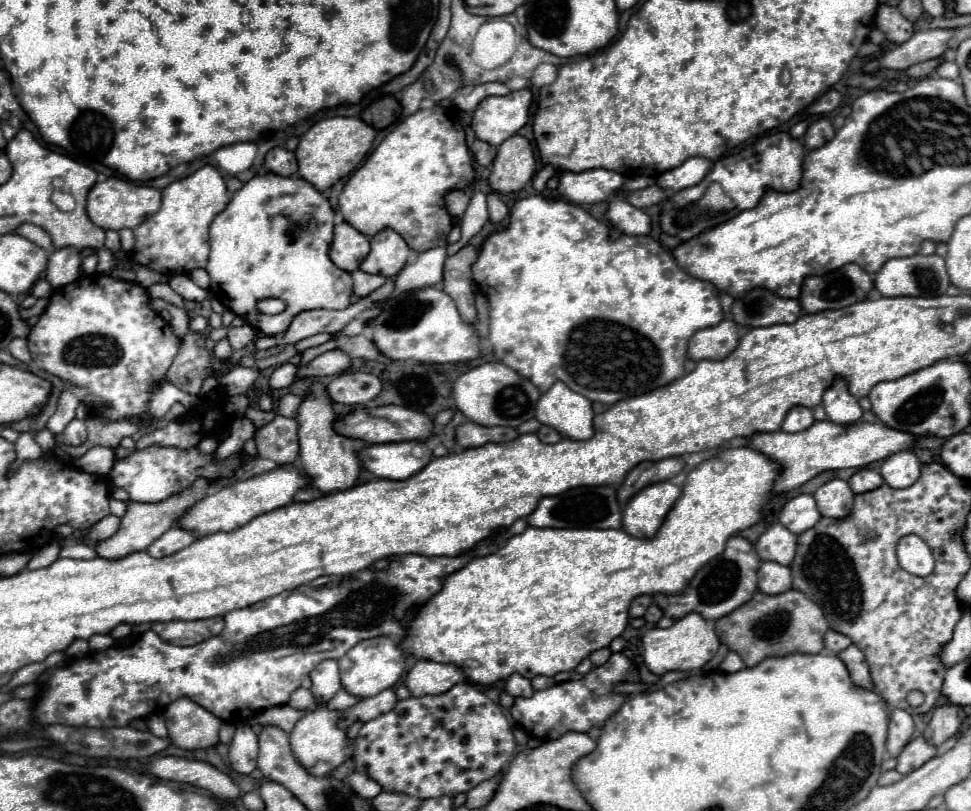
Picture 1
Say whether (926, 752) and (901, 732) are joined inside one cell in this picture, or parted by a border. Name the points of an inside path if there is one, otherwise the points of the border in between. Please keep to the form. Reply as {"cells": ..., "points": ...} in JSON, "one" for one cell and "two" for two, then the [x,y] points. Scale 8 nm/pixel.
{"cells":"two","points":[[893,759],[900,755],[904,746],[914,736]]}

